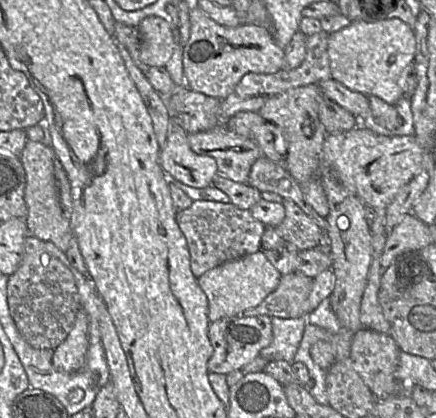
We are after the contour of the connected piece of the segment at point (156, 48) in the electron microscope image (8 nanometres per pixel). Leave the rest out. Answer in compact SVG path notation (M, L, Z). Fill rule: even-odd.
M149 16L139 25L141 33L140 60L150 67L165 67L174 53L175 43L169 23Z

